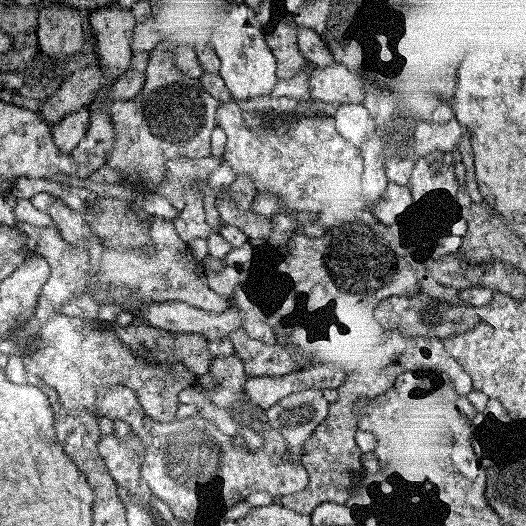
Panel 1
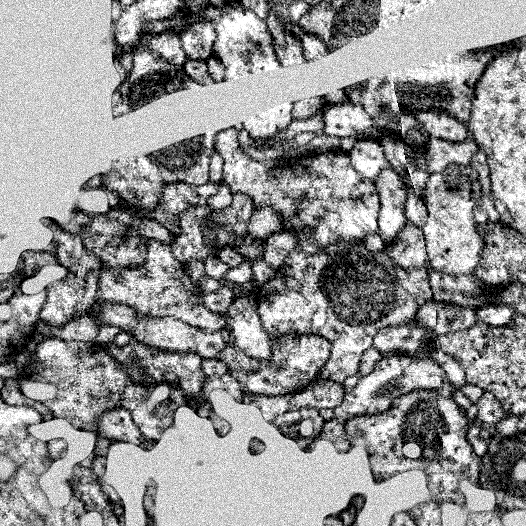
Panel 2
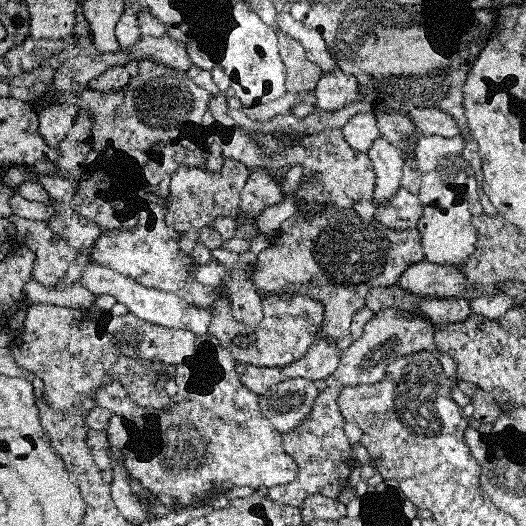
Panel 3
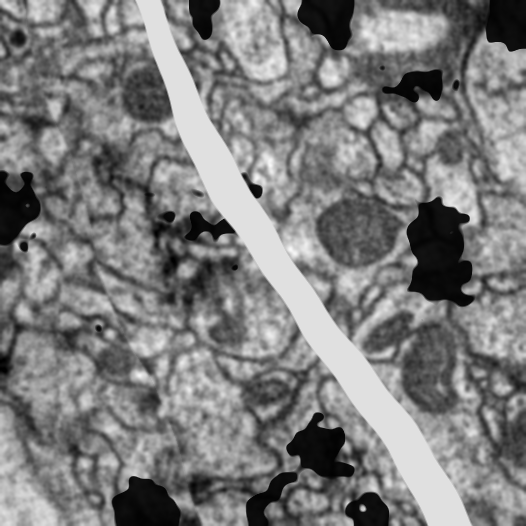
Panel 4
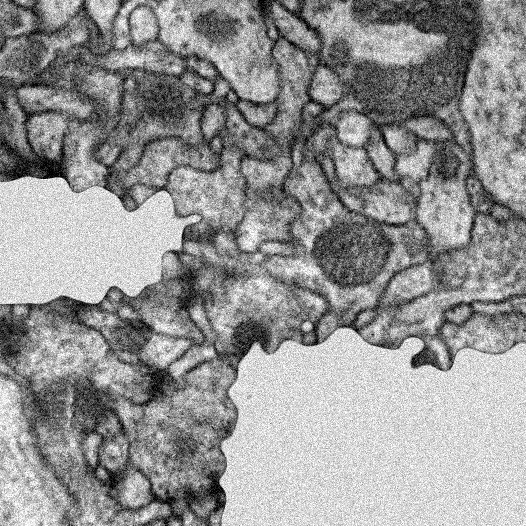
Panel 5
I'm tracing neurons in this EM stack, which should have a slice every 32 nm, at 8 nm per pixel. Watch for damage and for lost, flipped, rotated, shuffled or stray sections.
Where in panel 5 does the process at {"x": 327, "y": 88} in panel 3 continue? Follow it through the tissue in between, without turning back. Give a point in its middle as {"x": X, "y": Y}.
{"x": 327, "y": 88}

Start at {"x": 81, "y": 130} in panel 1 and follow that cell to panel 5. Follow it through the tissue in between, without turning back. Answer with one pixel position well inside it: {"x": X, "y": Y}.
{"x": 46, "y": 130}

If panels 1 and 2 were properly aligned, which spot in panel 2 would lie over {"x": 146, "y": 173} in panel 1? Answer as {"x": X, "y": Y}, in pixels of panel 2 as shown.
{"x": 145, "y": 199}

